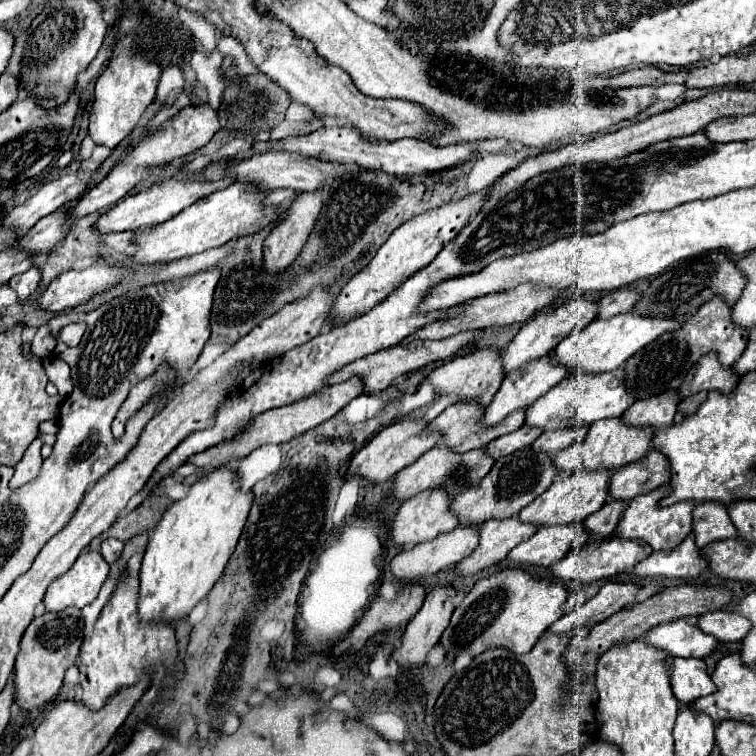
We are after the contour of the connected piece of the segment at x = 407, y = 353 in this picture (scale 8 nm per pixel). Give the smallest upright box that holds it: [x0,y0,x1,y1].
[327,330,483,392]

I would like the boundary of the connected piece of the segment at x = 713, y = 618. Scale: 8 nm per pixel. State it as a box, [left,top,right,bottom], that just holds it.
[697,610,751,642]

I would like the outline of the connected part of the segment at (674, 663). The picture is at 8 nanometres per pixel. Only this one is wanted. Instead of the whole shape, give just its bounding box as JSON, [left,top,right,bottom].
[671,658,715,704]

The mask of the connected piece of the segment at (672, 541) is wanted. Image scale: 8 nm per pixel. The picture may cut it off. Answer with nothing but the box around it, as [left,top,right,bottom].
[617,488,693,552]

